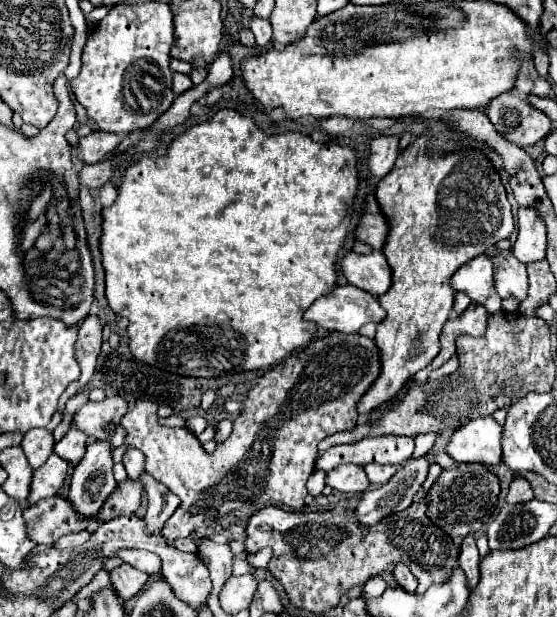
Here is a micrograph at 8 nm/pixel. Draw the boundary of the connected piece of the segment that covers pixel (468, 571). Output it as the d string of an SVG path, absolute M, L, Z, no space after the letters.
M469 535L467 539L463 539L461 549L459 549L459 567L463 569L463 573L467 577L469 589L475 589L479 583L479 563L481 563L481 557L475 547L475 537Z

